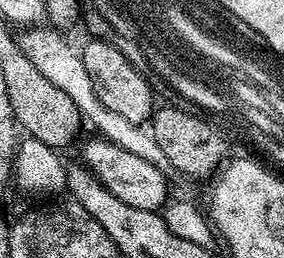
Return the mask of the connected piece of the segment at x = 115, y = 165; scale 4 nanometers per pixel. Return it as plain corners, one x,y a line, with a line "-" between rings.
103,138
93,139
79,141
79,163
87,168
102,186
106,186
106,190
110,190
114,198
126,202
126,206
134,206
134,210
160,212
170,199
165,170
159,169
157,165
151,165
136,154
130,154
128,150
115,145
112,141

